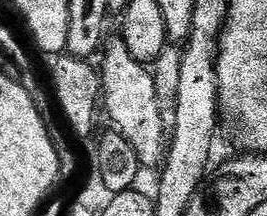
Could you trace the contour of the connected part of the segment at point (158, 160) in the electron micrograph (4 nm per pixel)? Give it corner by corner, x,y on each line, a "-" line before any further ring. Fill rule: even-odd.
120,38
107,39
100,52
102,77
101,107
104,116
111,120
113,131
128,138
128,146
136,150
138,163
143,169
157,169
163,163
168,148
168,130
162,122
162,111
156,98
156,82
153,71
147,65
132,58
128,42

